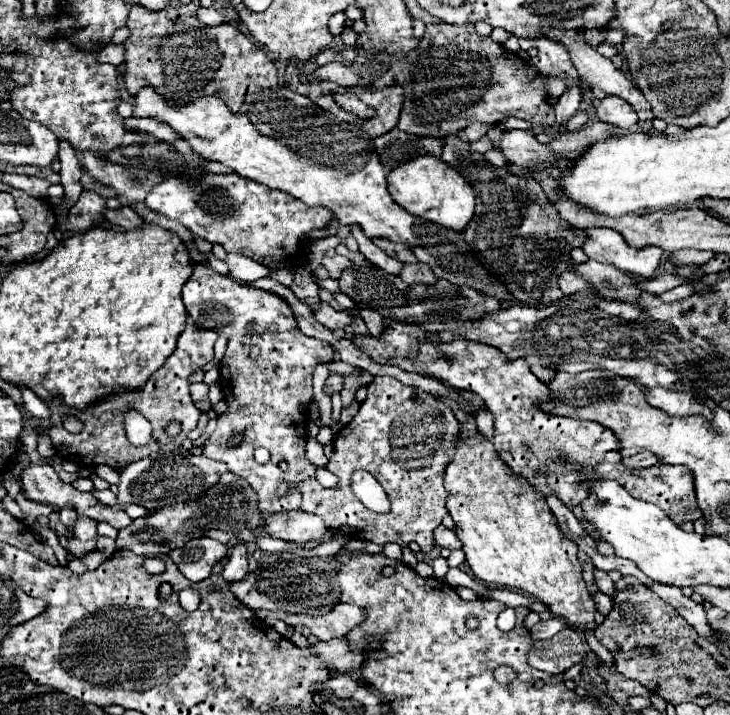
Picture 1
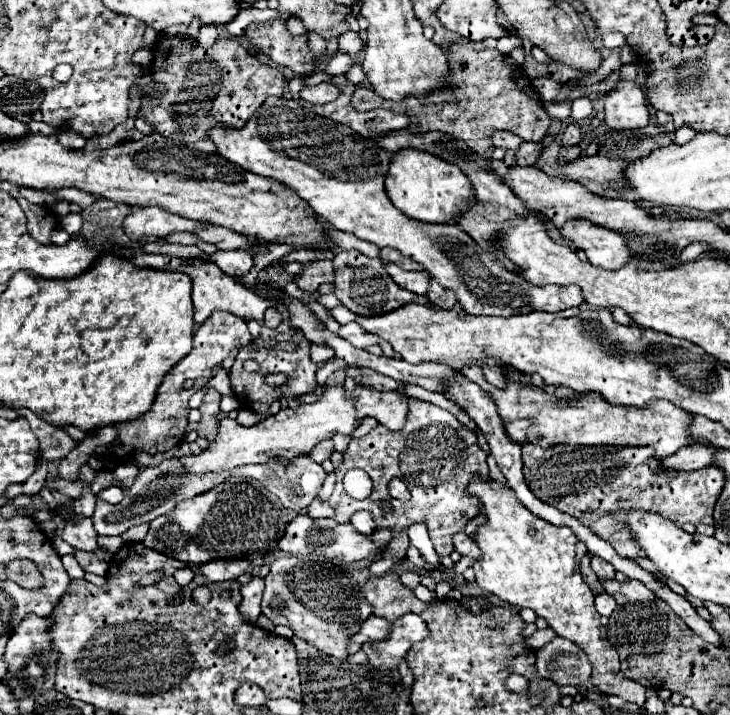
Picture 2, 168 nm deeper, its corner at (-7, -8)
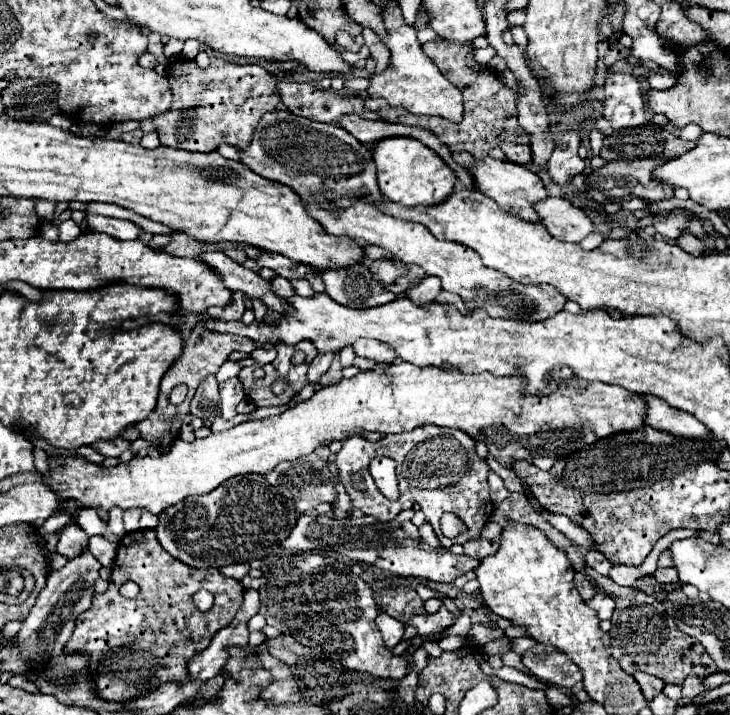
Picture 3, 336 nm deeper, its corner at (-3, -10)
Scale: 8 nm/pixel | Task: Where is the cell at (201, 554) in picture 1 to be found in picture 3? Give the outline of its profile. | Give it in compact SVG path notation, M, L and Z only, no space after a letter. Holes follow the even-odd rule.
M233 564L233 566L227 566L227 568L221 570L221 574L237 578L237 580L241 580L247 572L249 572L249 564Z

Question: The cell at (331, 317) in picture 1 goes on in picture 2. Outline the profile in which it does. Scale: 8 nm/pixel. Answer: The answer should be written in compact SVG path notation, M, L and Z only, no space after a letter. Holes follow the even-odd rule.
M349 322L345 326L341 326L339 330L339 336L349 340L355 348L367 348L367 346L373 346L373 344L379 344L379 338L375 334L369 334L365 332L359 324L355 322Z

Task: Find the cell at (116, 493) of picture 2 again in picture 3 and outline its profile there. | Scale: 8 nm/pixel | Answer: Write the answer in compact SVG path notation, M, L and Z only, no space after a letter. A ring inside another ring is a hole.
M111 508L109 510L109 532L117 538L121 538L125 534L125 528L123 528L123 510L121 508Z

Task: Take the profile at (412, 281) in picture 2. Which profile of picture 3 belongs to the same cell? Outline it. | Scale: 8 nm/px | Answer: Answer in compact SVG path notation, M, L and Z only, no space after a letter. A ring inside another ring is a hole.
M425 276L421 282L413 284L407 290L407 298L411 298L415 304L429 304L435 300L439 290L441 290L441 282L437 280L437 276Z

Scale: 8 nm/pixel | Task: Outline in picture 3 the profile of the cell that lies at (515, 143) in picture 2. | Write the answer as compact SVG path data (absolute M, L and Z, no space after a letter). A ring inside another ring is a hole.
M503 142L501 150L505 152L505 156L517 164L527 164L531 162L531 148L529 146L521 146L521 144L509 144Z

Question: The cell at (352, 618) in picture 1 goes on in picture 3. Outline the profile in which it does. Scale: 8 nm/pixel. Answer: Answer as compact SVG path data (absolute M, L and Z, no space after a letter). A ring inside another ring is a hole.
M383 612L375 618L375 622L377 622L377 628L379 628L381 634L383 634L385 646L387 646L387 648L395 648L395 646L401 642L401 638L403 638L405 624L399 622L399 620L395 620L395 618L391 618L389 614L383 614Z

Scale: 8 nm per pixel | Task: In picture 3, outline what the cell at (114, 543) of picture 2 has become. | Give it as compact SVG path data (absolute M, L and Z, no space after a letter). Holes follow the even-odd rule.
M93 536L89 538L89 552L103 564L103 566L111 566L115 560L115 552L117 552L117 544L103 538L103 536Z

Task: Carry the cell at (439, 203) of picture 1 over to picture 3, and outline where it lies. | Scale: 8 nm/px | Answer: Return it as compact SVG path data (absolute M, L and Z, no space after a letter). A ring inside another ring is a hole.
M387 138L385 142L377 142L373 160L377 164L379 190L391 202L403 206L433 206L441 204L455 190L455 172L431 148L413 138Z

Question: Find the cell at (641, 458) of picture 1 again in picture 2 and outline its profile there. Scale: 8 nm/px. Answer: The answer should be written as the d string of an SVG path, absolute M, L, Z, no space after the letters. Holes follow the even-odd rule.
M699 444L683 446L681 450L677 450L677 454L663 460L663 468L669 470L699 470L711 464L713 464L713 452L709 450L709 446Z

